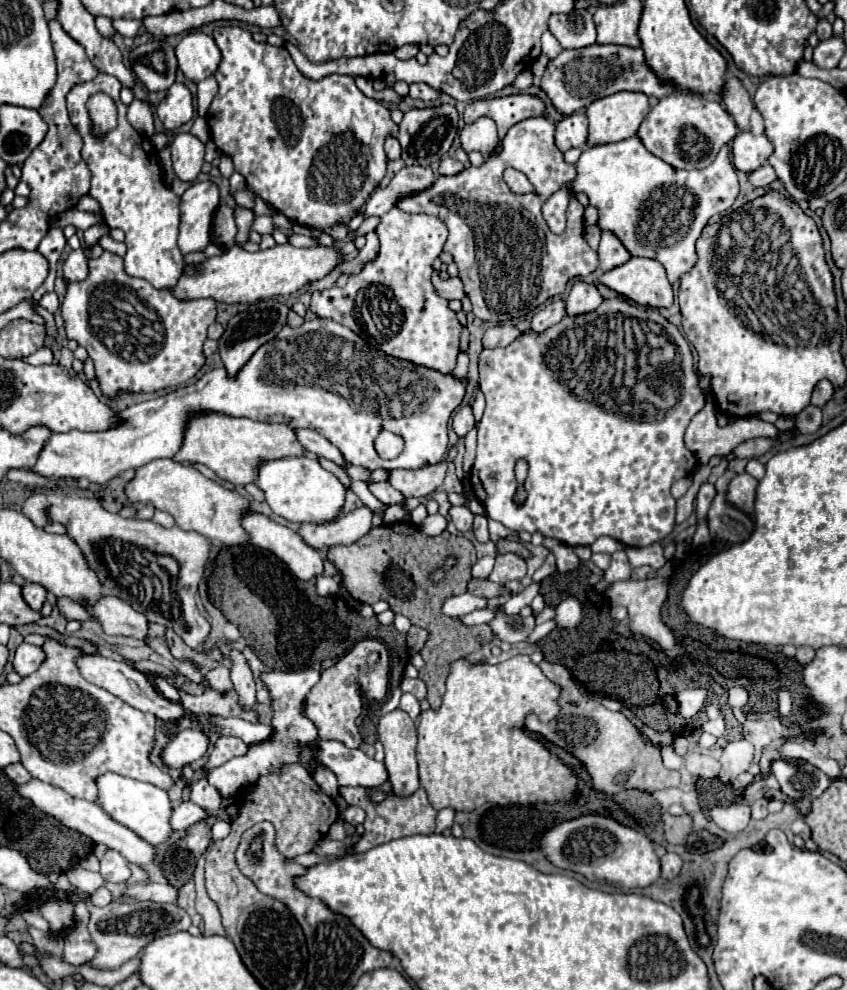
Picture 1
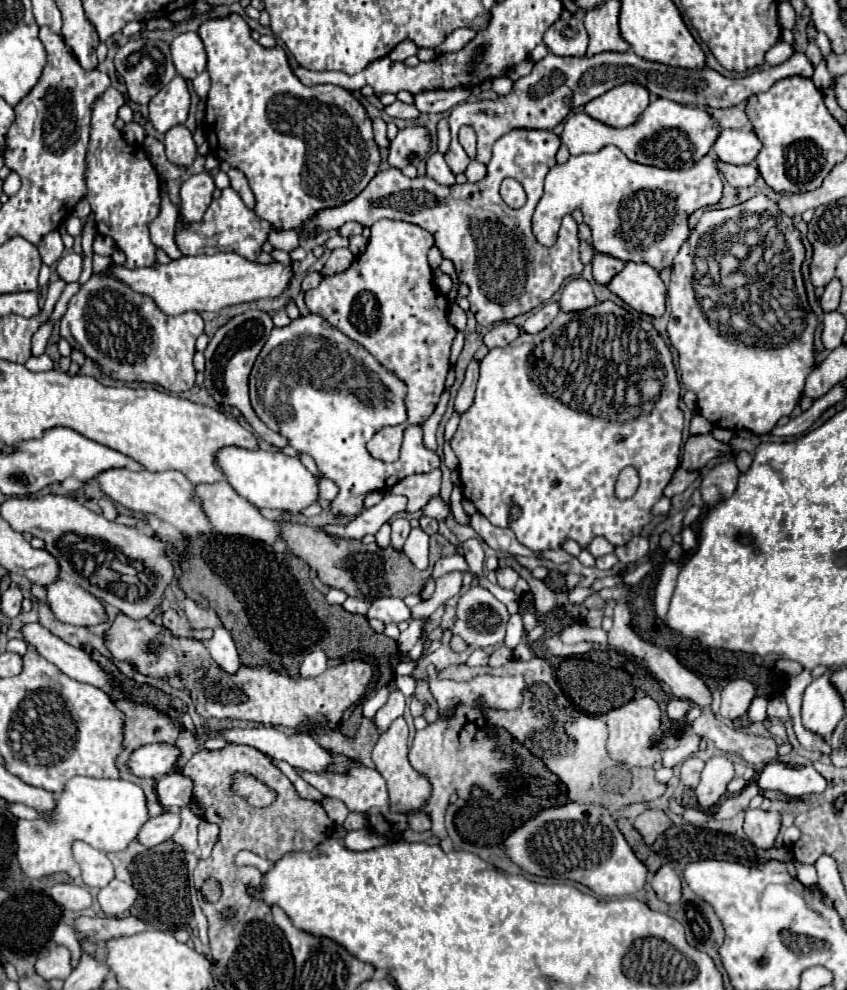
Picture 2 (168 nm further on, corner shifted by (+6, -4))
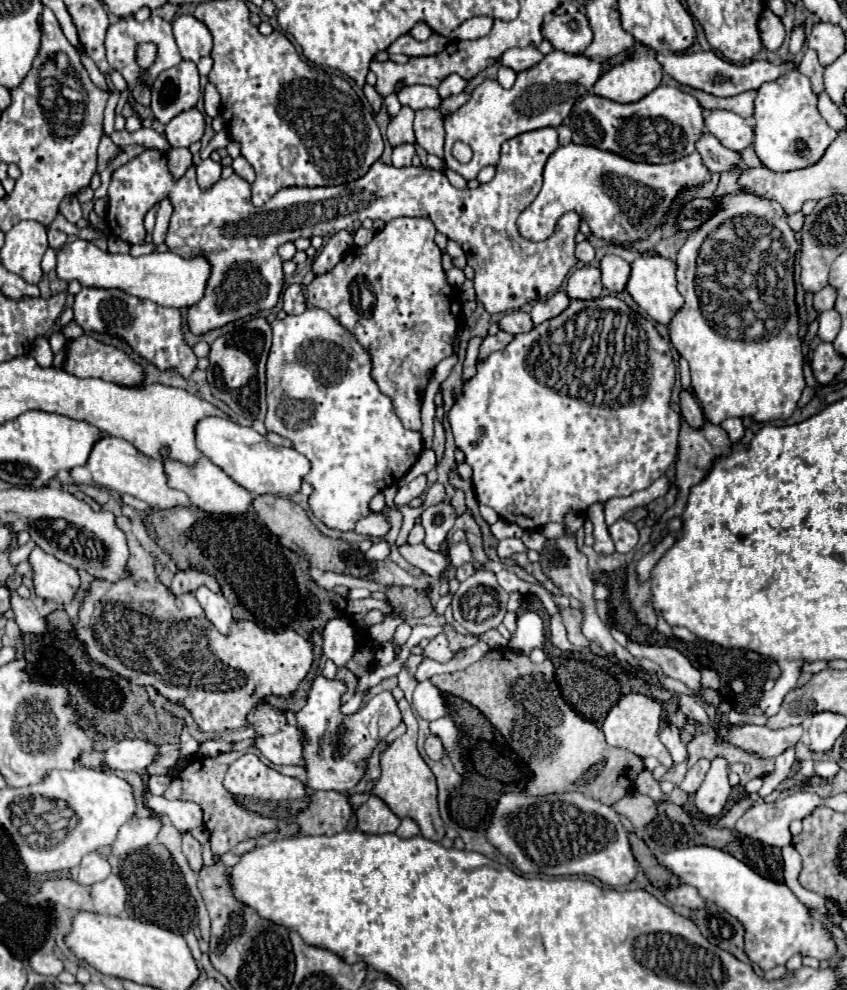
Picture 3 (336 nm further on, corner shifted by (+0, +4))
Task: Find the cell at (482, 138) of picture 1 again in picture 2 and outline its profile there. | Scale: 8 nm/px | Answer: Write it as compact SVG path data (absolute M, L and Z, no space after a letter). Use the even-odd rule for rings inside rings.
M634 51L626 53L598 53L592 57L558 57L546 55L538 61L530 75L520 77L514 83L514 89L506 97L498 97L496 101L476 101L476 103L460 103L452 109L448 117L452 143L448 153L444 155L446 163L454 173L462 173L468 165L468 155L458 143L458 129L462 125L472 125L478 135L478 153L476 159L488 163L492 157L492 145L512 129L548 129L552 131L564 117L570 113L570 107L582 107L588 101L604 95L606 91L624 85L624 83L638 83L644 85L650 93L672 99L682 105L700 105L700 107L732 107L746 101L750 95L768 91L776 81L792 75L812 77L814 65L804 53L794 53L786 63L776 65L772 69L760 69L748 77L728 79L708 67L690 71L680 67L668 67L662 63L646 61L638 57Z

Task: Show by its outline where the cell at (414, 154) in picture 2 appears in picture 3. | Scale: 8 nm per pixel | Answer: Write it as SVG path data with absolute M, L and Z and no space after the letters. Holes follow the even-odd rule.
M414 145L394 147L394 151L392 151L392 165L394 165L394 167L410 167L414 153L416 153Z

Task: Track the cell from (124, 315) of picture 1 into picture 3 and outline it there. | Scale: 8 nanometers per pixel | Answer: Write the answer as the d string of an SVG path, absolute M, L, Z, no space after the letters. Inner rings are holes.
M84 287L74 301L74 321L88 333L112 333L128 341L128 345L154 363L160 371L176 369L184 377L188 377L198 363L194 351L186 345L182 337L182 315L174 307L162 307L152 301L144 305L142 299L126 295L120 289L94 289Z

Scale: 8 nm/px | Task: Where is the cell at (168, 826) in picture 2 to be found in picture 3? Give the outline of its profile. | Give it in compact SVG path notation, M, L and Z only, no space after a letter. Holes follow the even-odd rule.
M158 817L132 819L132 821L124 823L112 845L112 855L122 857L122 855L128 855L130 851L136 851L136 849L142 849L142 847L154 843L158 831L160 831Z

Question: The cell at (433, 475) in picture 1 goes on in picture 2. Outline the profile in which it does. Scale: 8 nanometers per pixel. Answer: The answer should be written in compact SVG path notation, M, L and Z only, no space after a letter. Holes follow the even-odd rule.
M434 469L426 475L404 477L402 481L398 481L398 485L390 487L388 493L404 495L408 499L406 511L416 513L426 505L426 501L430 501L430 497L440 495L440 481L442 481L442 473L440 473L440 469Z

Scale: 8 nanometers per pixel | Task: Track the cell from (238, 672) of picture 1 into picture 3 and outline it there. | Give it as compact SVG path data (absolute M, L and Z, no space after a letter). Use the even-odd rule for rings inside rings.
M198 587L194 591L198 603L202 605L206 617L214 623L214 627L220 631L220 633L228 633L230 625L232 625L232 609L230 609L230 603L226 601L224 595L220 593L212 593L208 587Z

